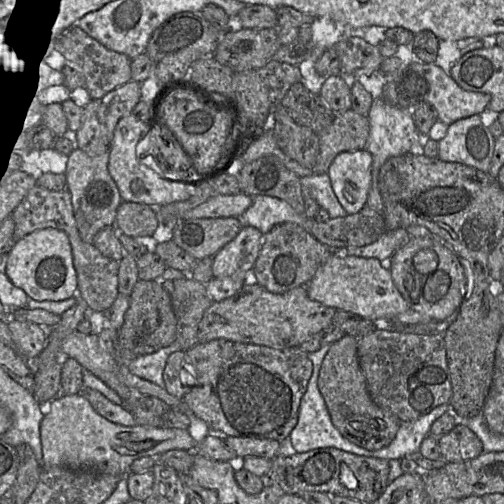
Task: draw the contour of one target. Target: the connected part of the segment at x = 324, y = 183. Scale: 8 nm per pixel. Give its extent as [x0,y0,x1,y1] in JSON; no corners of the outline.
[300,173,348,218]

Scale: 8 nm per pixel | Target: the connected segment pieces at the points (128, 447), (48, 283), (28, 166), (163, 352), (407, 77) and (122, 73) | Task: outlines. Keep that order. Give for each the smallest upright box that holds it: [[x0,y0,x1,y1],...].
[[40,393,198,477],[6,228,77,301],[21,149,68,179],[127,340,181,388],[381,60,491,125],[54,28,131,99]]

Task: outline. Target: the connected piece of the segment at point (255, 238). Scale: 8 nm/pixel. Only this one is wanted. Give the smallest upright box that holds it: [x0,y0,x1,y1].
[213,226,263,278]

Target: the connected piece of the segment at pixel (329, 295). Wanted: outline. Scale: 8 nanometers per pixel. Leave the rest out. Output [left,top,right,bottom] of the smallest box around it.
[307,250,410,323]

